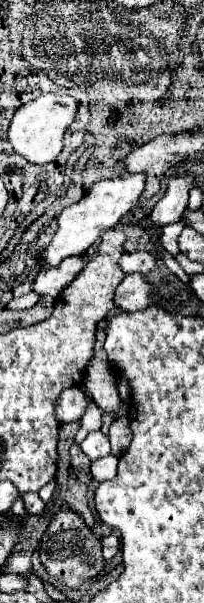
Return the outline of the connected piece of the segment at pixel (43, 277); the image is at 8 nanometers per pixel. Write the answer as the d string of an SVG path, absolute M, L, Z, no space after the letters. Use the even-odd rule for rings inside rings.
M82 256L66 258L60 266L56 268L40 268L32 282L32 290L38 296L60 296L62 290L80 274L80 270L86 266L86 260Z

